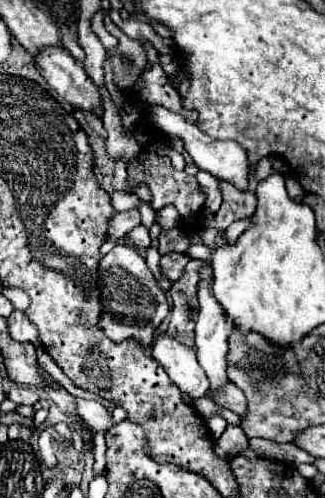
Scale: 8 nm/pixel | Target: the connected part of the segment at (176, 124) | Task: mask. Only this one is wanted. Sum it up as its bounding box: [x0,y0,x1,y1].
[150,106,250,192]

